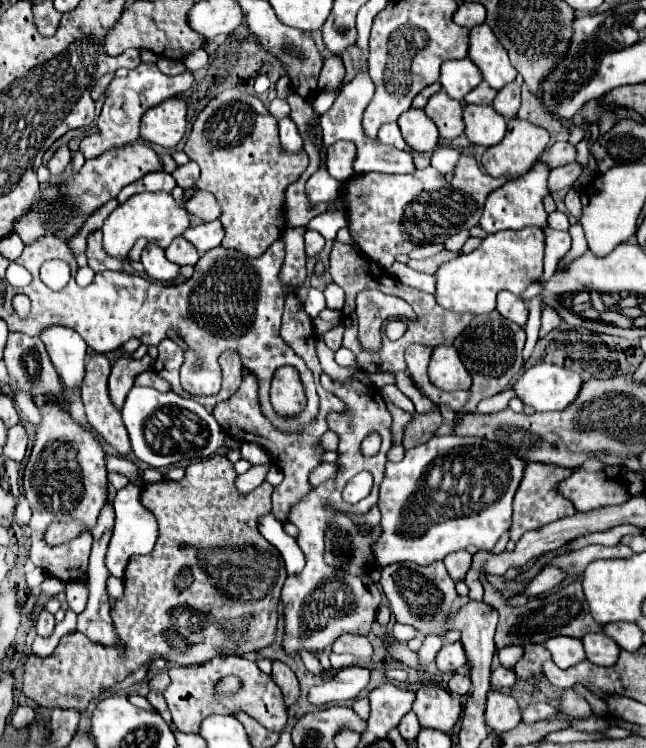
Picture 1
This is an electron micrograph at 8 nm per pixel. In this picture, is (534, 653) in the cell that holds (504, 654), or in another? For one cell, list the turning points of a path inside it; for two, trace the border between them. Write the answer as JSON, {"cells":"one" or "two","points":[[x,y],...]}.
{"cells":"two","points":[[512,668],[517,664],[517,661],[519,661],[519,659],[521,659],[521,657],[523,656],[522,646]]}

